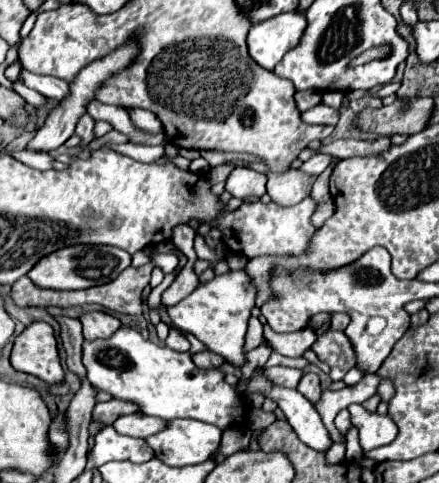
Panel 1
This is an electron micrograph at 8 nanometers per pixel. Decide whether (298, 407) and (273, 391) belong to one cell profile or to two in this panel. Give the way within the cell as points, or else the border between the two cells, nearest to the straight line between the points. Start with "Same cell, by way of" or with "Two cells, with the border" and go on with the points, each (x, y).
Same cell, by way of (287, 396)

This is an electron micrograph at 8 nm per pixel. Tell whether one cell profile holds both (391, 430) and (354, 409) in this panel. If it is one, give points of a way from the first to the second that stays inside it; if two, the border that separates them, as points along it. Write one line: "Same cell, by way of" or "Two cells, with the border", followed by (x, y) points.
Same cell, by way of (384, 422), (374, 419)

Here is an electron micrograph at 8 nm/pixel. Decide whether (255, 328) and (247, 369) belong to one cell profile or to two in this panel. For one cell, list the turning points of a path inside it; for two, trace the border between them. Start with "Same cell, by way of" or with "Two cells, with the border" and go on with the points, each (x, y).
Two cells, with the border (246, 352), (250, 352), (251, 350), (258, 348), (259, 344), (261, 344), (261, 342), (265, 340)

